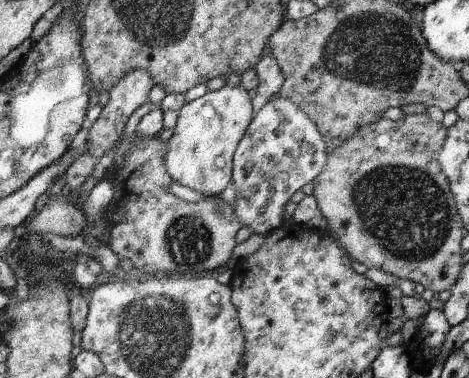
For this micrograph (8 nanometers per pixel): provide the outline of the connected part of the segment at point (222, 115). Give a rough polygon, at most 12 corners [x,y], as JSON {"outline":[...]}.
{"outline":[[241,85],[178,110],[163,162],[204,196],[230,183],[252,121]]}

